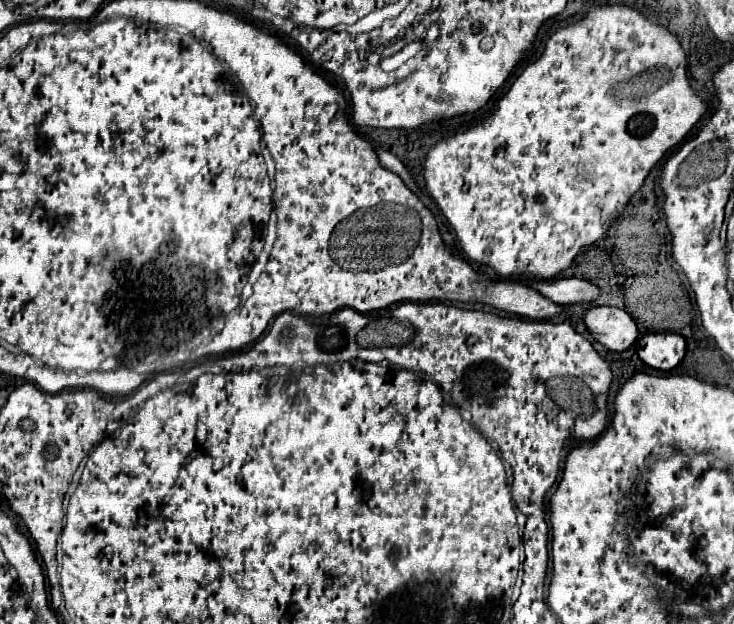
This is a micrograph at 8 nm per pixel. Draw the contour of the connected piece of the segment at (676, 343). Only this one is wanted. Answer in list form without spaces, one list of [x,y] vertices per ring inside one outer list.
[[[658,333],[644,335],[638,339],[640,359],[660,371],[672,371],[686,357],[686,339],[678,333]]]

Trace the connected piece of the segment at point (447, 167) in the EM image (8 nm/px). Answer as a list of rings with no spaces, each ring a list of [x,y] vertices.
[[[598,5],[592,7],[590,13],[580,21],[560,27],[550,35],[542,55],[532,65],[526,65],[524,73],[520,73],[520,77],[514,81],[510,91],[498,101],[498,109],[490,117],[482,119],[478,125],[470,127],[468,131],[446,135],[442,141],[430,147],[424,159],[426,191],[430,199],[436,203],[436,207],[442,211],[442,215],[448,219],[448,223],[452,225],[466,259],[492,267],[498,273],[498,277],[526,277],[536,281],[538,279],[550,281],[572,265],[574,257],[580,253],[582,247],[594,245],[596,241],[606,237],[606,228],[601,220],[602,214],[619,214],[634,193],[644,185],[652,167],[662,159],[662,155],[668,149],[682,143],[682,139],[706,113],[706,109],[708,103],[690,85],[686,53],[672,31],[668,31],[660,23],[650,21],[634,7]]]

